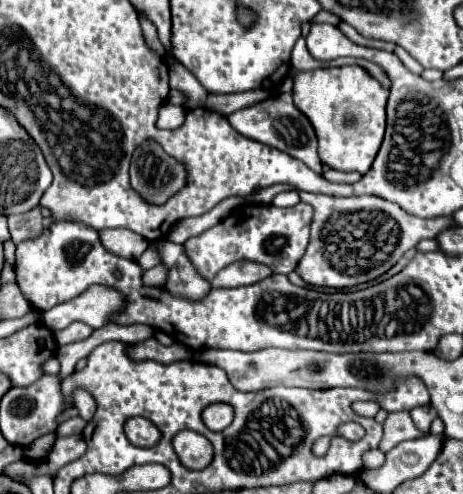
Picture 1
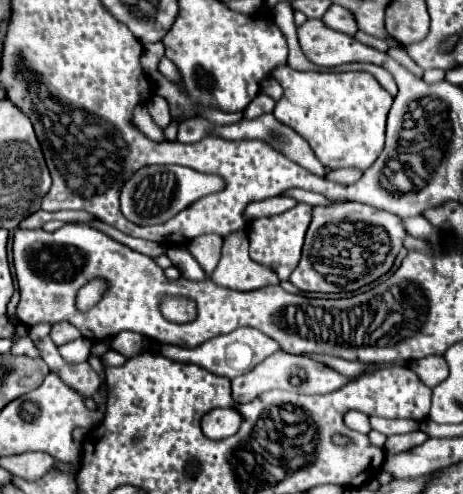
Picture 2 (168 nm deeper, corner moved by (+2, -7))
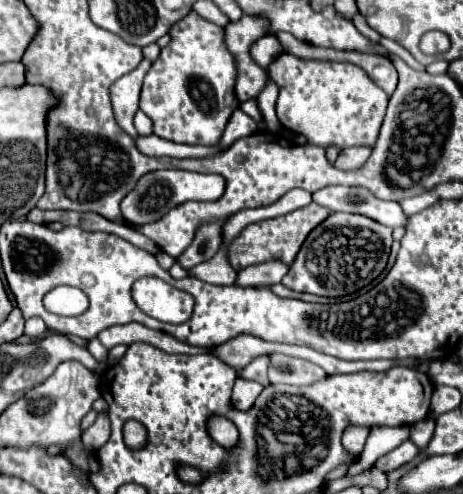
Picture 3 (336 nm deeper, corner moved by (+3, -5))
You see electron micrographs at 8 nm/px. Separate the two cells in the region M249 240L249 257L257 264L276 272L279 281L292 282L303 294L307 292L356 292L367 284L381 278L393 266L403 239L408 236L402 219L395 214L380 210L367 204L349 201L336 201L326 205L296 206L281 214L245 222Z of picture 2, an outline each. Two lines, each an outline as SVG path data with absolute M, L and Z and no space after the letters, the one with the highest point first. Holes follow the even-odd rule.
M349 201L313 206L301 261L289 280L303 294L356 292L391 270L406 236L402 219L386 210Z
M297 203L296 206L281 214L245 222L249 240L249 257L257 264L276 272L279 281L288 281L302 257L305 233L312 220L312 207Z

